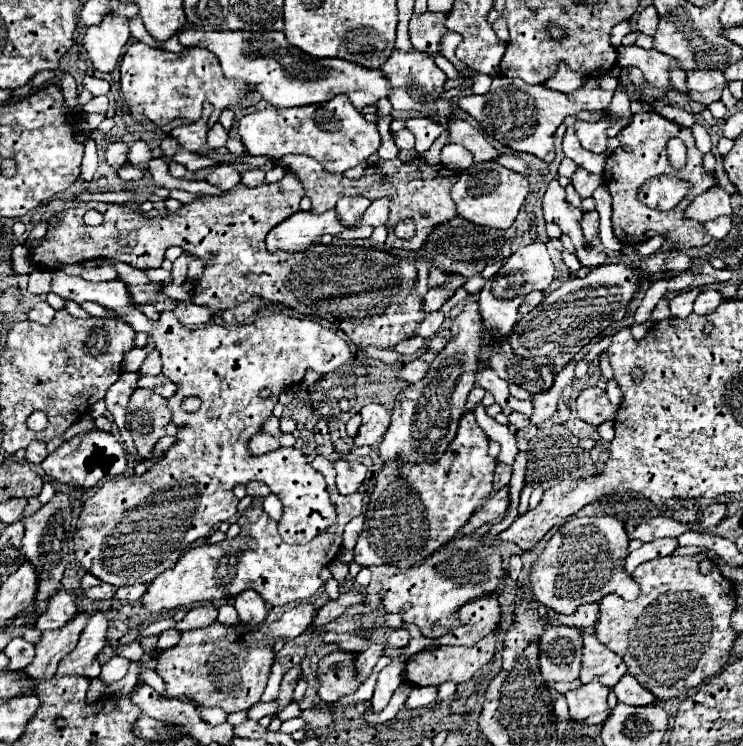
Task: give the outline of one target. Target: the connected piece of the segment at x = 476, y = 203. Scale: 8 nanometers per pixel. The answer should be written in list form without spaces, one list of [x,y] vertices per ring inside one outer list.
[[[496,161],[478,163],[460,173],[450,195],[458,207],[458,215],[464,217],[466,221],[484,225],[484,227],[494,227],[494,229],[508,229],[514,223],[528,195],[528,181],[524,175],[504,169]]]

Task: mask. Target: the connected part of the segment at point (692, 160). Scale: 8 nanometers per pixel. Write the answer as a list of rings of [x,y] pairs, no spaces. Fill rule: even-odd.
[[[648,111],[648,113],[634,115],[632,123],[618,133],[618,141],[620,141],[620,147],[608,157],[606,169],[604,169],[604,183],[606,183],[606,189],[612,195],[612,201],[614,201],[612,229],[614,229],[616,239],[620,243],[624,243],[624,245],[630,245],[630,243],[638,245],[638,243],[644,243],[644,241],[652,239],[654,235],[662,235],[678,251],[686,251],[690,247],[702,247],[702,245],[710,243],[712,237],[704,231],[703,225],[684,217],[684,211],[688,209],[692,199],[696,199],[700,193],[708,191],[710,187],[718,185],[716,175],[710,173],[710,171],[704,171],[703,154],[694,145],[692,131],[682,127],[682,125],[676,125],[676,123],[664,119],[664,117],[660,117],[654,111]],[[672,137],[680,137],[684,141],[686,149],[688,149],[688,153],[686,153],[686,169],[676,171],[668,161],[666,143]],[[662,173],[678,175],[678,177],[684,177],[686,181],[692,181],[692,193],[688,197],[684,197],[684,203],[680,203],[672,211],[652,211],[652,209],[640,205],[640,201],[636,197],[636,191],[640,189],[640,183],[644,183],[646,179],[650,179],[654,175],[662,175]]]

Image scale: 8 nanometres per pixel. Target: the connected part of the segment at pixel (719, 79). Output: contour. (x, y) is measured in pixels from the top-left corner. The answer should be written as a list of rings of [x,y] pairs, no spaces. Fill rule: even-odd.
[[[688,71],[686,87],[688,91],[708,91],[714,87],[722,87],[724,75],[722,71]]]

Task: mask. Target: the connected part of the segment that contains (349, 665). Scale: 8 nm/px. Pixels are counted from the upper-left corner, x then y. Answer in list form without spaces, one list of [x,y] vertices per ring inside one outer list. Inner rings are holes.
[[[334,651],[320,661],[318,667],[318,697],[326,703],[338,701],[358,689],[360,681],[354,669],[354,653]]]

